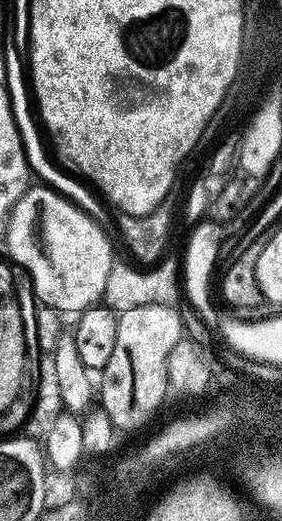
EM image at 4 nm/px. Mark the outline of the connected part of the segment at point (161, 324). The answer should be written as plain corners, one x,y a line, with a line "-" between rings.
133,306
129,310
118,313
119,321
117,322
117,343
113,345
113,355
109,357
109,362
101,370
101,376
103,376
103,385
101,383
97,388
97,396
101,402
101,408
112,420
112,426
120,433
131,432
134,428
139,428
142,424
147,424
155,416
155,411
163,404
163,399
168,399
169,389
167,387
167,363
169,358
175,355
174,347
178,344
179,340
184,339
185,333
182,324
182,318
180,313
172,306

